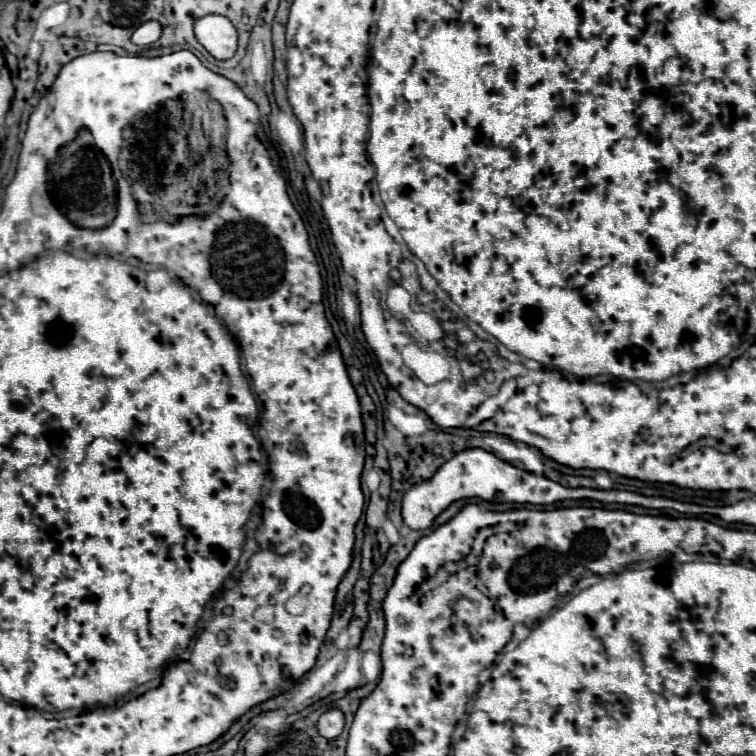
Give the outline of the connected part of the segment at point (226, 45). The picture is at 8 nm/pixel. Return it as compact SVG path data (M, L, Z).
M209 14L195 22L195 38L217 60L227 60L237 50L237 30L225 16Z

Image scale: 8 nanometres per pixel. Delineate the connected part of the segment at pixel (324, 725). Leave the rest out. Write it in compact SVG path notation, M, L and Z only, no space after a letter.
M331 708L317 720L317 730L321 736L339 736L343 732L345 718L339 708Z

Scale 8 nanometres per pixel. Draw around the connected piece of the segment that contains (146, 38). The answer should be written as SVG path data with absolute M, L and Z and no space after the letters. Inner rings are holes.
M149 20L149 22L145 22L143 26L139 26L135 30L135 34L131 36L131 40L133 40L133 44L149 46L149 44L157 42L159 36L161 36L161 24L155 22L155 20Z

